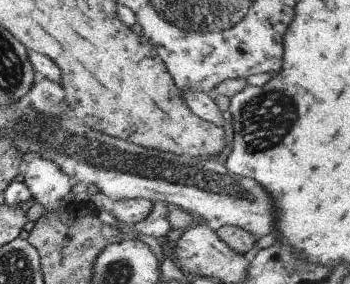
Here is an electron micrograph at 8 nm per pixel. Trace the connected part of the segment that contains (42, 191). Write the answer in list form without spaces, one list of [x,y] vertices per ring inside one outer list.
[[[23,152],[21,161],[25,163],[21,170],[22,183],[27,187],[34,203],[43,206],[43,213],[59,208],[60,200],[73,187],[68,176],[55,163],[42,158],[38,152]]]

